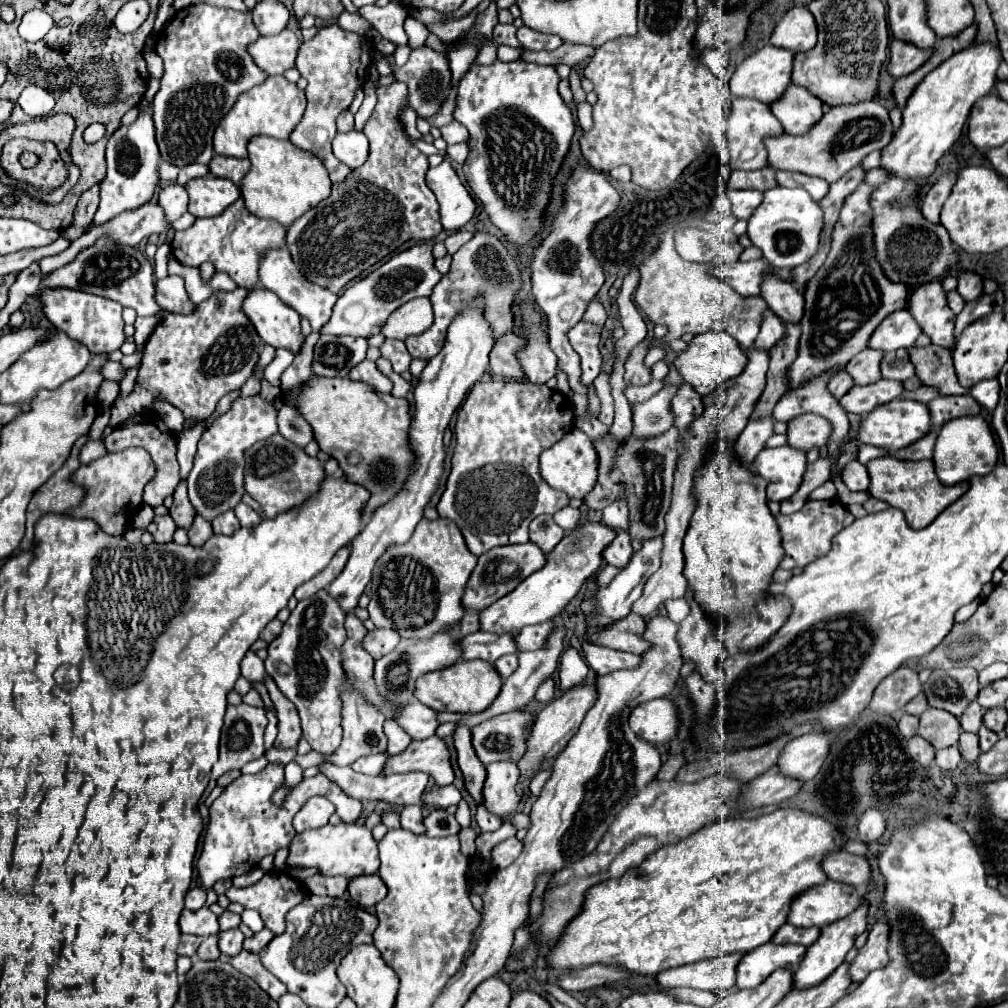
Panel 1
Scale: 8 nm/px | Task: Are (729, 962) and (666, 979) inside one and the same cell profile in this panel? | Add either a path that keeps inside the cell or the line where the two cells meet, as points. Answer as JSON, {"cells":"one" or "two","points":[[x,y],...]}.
{"cells":"one","points":[[711,966]]}

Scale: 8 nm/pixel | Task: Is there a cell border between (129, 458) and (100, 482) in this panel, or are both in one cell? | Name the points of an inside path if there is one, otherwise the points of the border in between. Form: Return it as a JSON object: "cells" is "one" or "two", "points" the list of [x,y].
{"cells":"one","points":[[116,473]]}

